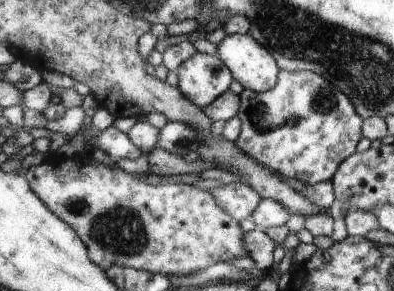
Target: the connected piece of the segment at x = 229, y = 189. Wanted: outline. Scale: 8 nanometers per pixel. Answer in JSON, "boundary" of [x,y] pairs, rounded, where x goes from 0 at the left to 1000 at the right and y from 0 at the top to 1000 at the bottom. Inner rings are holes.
{"boundary":[[[569,632],[533,660],[553,698],[604,763],[629,753],[665,691],[657,663],[629,632]]]}

